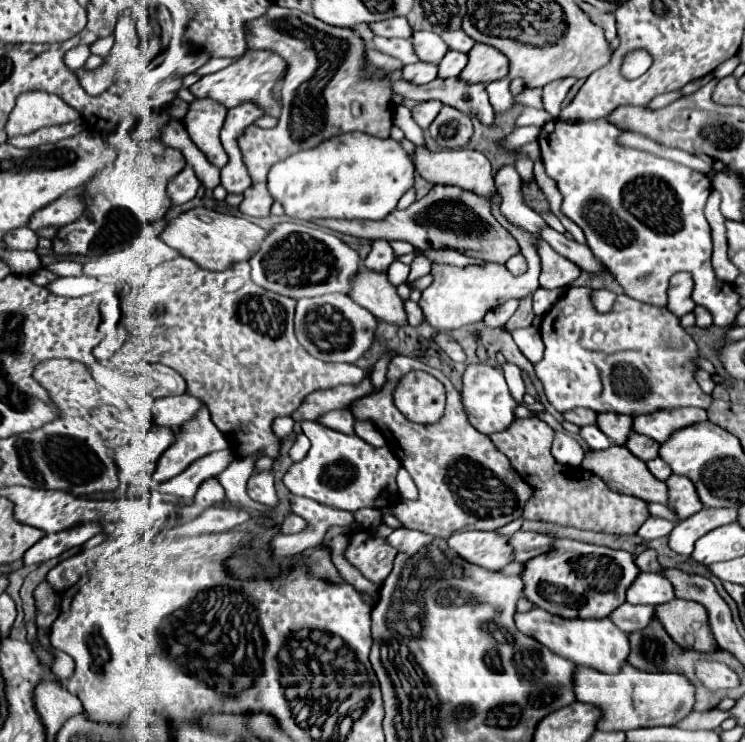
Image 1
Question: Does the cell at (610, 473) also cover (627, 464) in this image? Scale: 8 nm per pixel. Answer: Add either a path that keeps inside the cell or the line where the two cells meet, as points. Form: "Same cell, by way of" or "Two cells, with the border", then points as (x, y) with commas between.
Same cell, by way of (624, 472)

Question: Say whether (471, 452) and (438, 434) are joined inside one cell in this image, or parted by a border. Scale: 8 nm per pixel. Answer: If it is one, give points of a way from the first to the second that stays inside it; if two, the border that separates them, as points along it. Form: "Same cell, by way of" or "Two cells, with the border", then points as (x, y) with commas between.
Same cell, by way of (464, 452)

